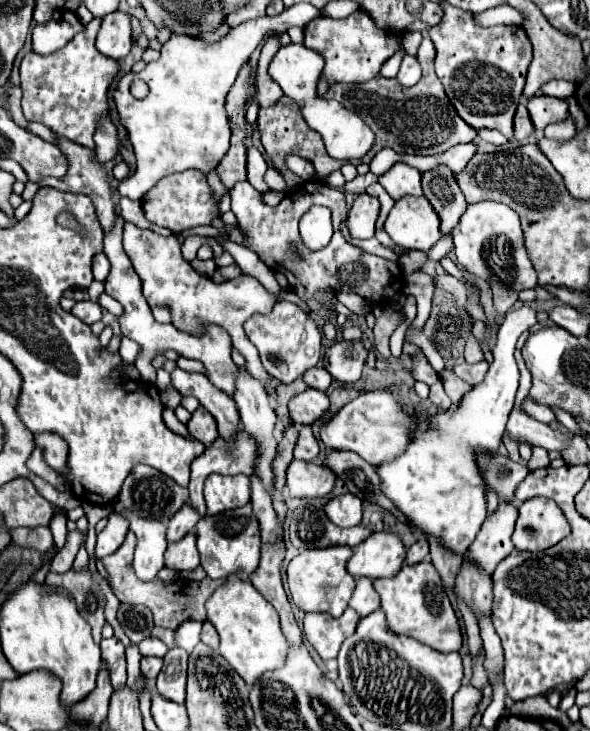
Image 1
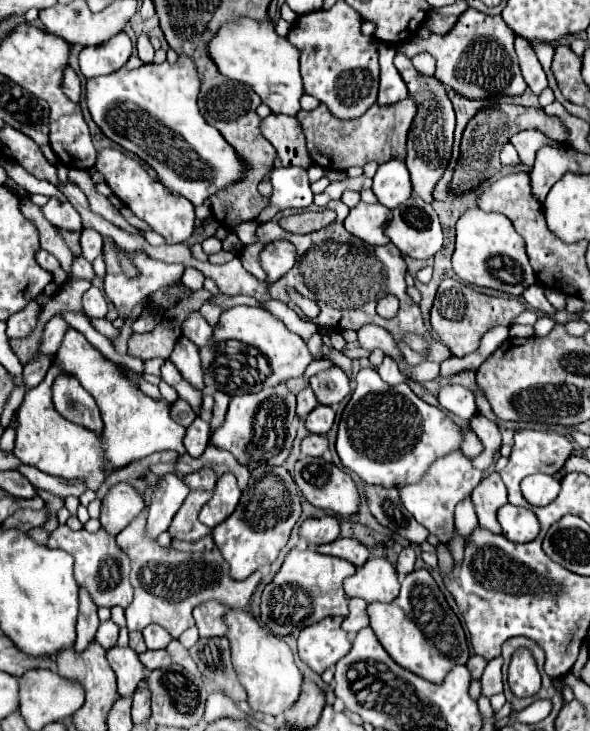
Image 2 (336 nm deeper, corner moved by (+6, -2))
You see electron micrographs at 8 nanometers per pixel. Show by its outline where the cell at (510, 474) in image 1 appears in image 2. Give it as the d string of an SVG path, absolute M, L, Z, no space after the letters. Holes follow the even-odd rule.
M537 473L522 480L522 494L532 506L546 506L558 496L558 486L553 476Z

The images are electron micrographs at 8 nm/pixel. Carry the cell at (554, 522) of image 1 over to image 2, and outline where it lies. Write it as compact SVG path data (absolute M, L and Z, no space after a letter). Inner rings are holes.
M504 504L498 510L498 522L502 524L502 534L510 542L532 542L540 532L540 524L534 512L512 504Z

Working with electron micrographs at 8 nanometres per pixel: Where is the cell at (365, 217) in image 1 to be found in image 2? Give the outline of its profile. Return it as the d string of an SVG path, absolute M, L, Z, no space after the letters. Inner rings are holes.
M360 202L350 210L348 218L344 220L344 226L350 234L358 236L366 244L384 246L390 242L384 234L384 228L390 222L390 218L392 218L392 210L388 210L386 206Z

